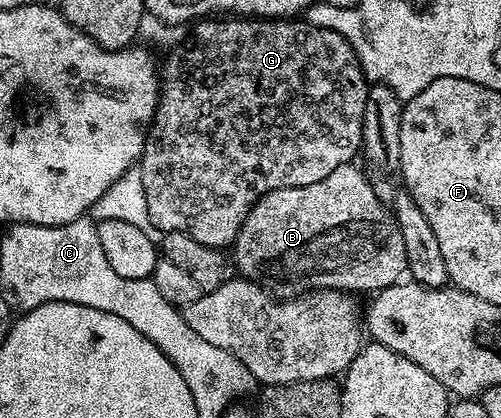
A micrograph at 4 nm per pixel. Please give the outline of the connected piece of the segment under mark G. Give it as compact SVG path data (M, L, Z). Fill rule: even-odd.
M228 16L223 20L197 21L186 39L171 47L169 54L172 55L162 62L162 73L159 75L160 99L156 101L156 115L152 117L152 124L148 127L148 139L144 141L144 153L140 155L138 163L142 185L146 190L150 220L160 230L186 232L186 236L194 236L198 244L217 248L231 247L250 208L261 196L282 188L318 184L318 180L326 180L326 176L330 176L334 168L349 165L355 159L352 157L361 153L362 116L366 112L370 82L364 77L364 69L360 66L355 48L338 32L312 26L306 20Z

